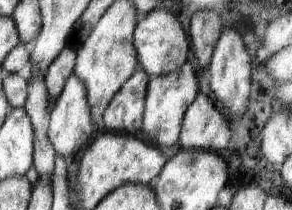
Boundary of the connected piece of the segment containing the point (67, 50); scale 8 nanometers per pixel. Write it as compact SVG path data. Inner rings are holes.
M65 46L46 69L43 77L46 81L50 102L57 100L66 80L74 72L76 57L77 52L69 46Z

